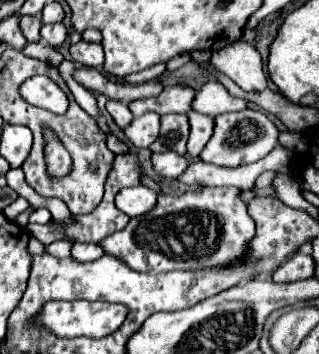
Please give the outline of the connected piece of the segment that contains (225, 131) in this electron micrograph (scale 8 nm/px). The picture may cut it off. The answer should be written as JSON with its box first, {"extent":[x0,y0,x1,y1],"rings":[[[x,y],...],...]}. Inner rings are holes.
{"extent":[200,110,280,166],"rings":[[[242,110],[242,112],[220,114],[220,116],[216,116],[214,136],[202,150],[200,158],[204,162],[216,164],[216,166],[250,164],[250,162],[256,162],[256,160],[264,158],[266,154],[270,154],[278,146],[278,136],[280,136],[280,130],[276,128],[276,124],[260,110]]]}

